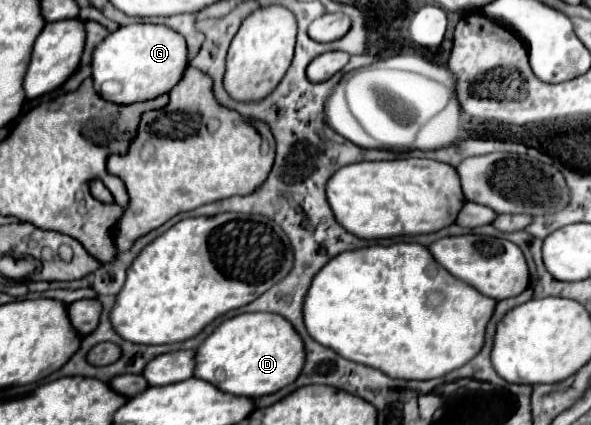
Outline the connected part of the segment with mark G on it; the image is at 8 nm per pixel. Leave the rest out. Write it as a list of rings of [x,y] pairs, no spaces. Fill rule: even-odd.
[[[130,24],[108,34],[92,54],[92,78],[96,92],[114,104],[134,104],[168,94],[188,66],[186,40],[160,24]]]

